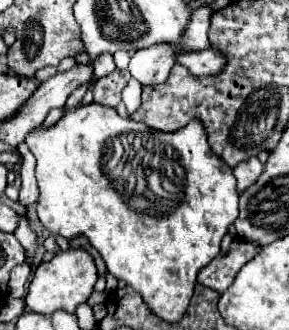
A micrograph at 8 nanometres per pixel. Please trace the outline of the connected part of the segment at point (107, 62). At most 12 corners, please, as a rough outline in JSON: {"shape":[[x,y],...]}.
{"shape":[[113,55],[94,61],[94,75],[104,77],[116,69]]}

